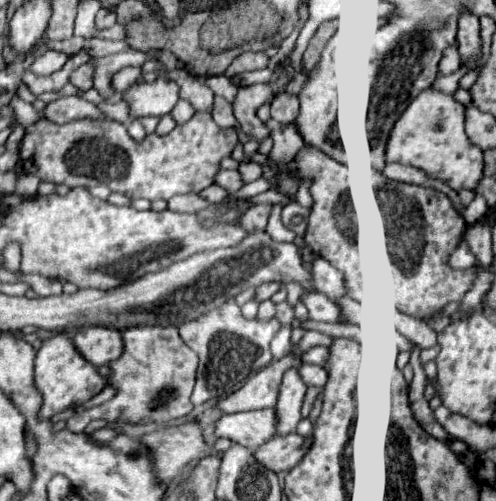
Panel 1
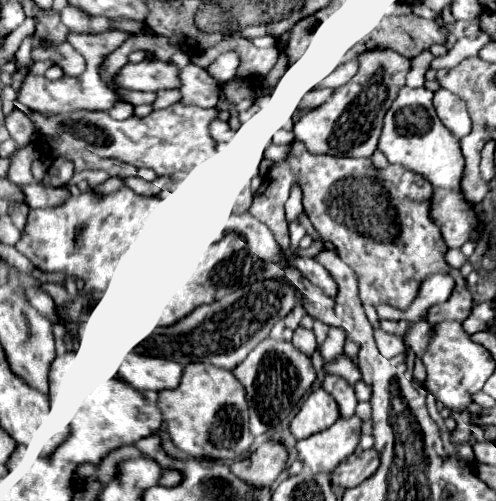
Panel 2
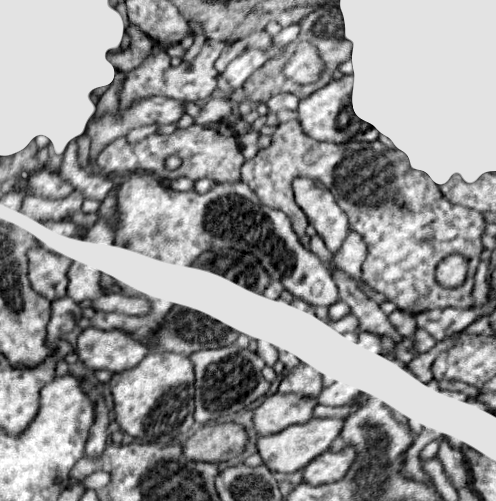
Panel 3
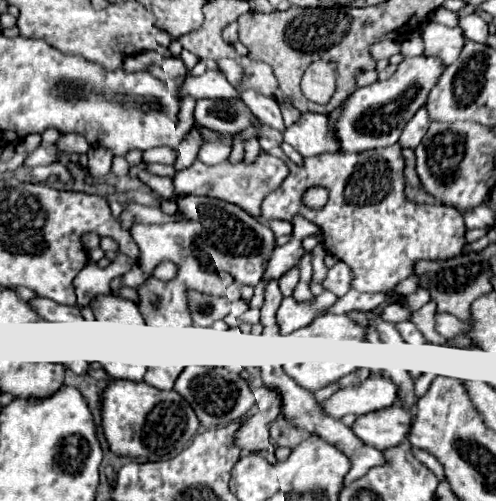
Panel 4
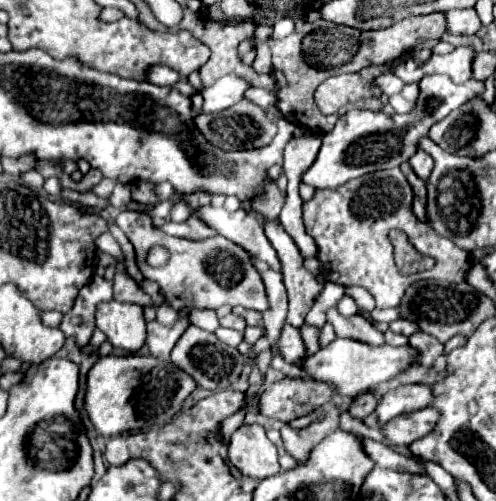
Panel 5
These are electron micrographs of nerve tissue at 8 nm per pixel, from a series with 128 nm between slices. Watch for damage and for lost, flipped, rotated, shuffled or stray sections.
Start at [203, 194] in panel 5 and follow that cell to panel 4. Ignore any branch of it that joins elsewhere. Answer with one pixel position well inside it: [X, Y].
[215, 152]

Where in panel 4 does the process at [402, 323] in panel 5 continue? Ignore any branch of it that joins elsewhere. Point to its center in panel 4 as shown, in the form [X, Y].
[416, 302]

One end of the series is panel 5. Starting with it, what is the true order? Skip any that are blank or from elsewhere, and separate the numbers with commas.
5, 4, 3, 2, 1

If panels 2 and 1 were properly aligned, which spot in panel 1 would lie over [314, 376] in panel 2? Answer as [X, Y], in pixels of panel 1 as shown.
[265, 357]

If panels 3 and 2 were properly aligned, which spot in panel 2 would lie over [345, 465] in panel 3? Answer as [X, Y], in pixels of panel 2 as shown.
[386, 460]

